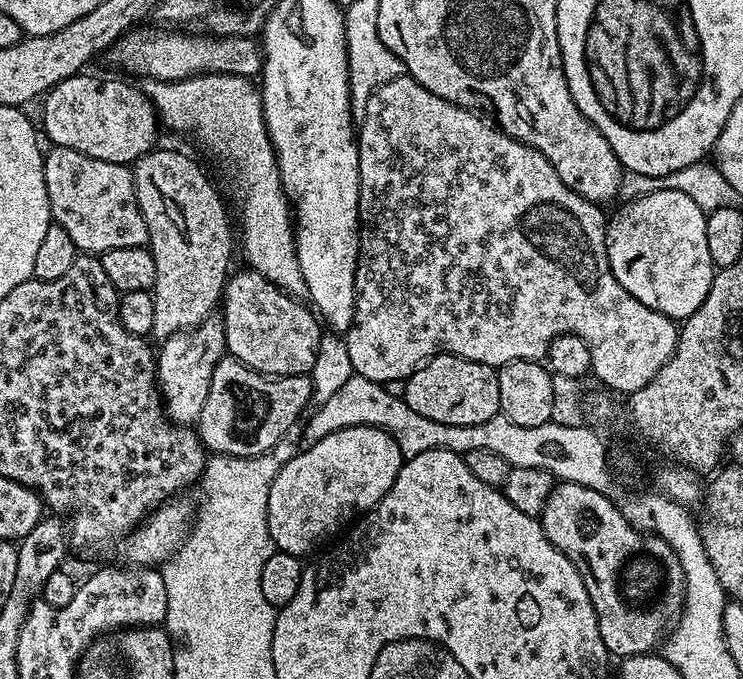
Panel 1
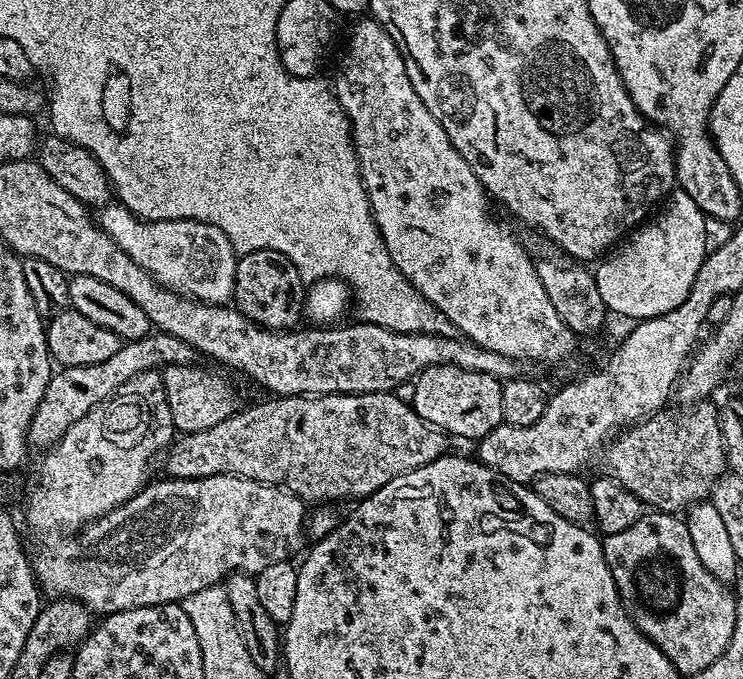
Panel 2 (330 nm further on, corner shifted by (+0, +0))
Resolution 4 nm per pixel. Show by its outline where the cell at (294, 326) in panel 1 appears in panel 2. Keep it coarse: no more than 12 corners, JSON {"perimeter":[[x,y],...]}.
{"perimeter":[[286,254],[237,259],[235,307],[295,329],[306,282]]}

